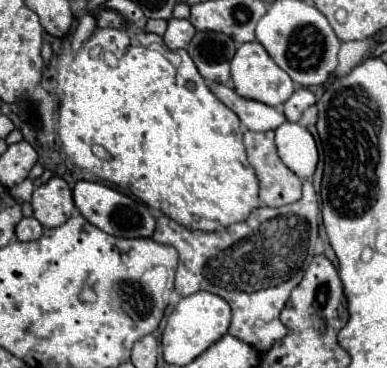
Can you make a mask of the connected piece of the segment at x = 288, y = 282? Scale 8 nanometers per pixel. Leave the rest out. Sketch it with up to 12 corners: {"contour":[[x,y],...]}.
{"contour":[[318,206],[254,208],[214,232],[156,220],[180,296],[218,294],[258,352],[314,258]]}

